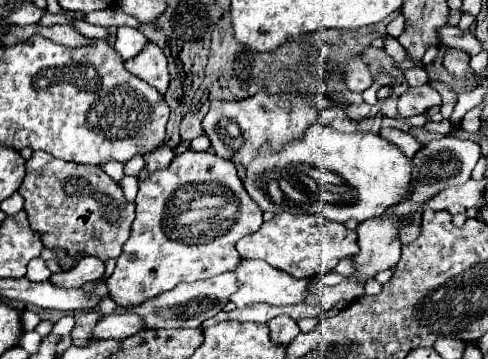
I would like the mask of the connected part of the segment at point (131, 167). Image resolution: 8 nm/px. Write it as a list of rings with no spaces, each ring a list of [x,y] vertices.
[[[143,156],[131,158],[124,166],[124,173],[127,176],[139,176],[141,170],[143,170]]]

